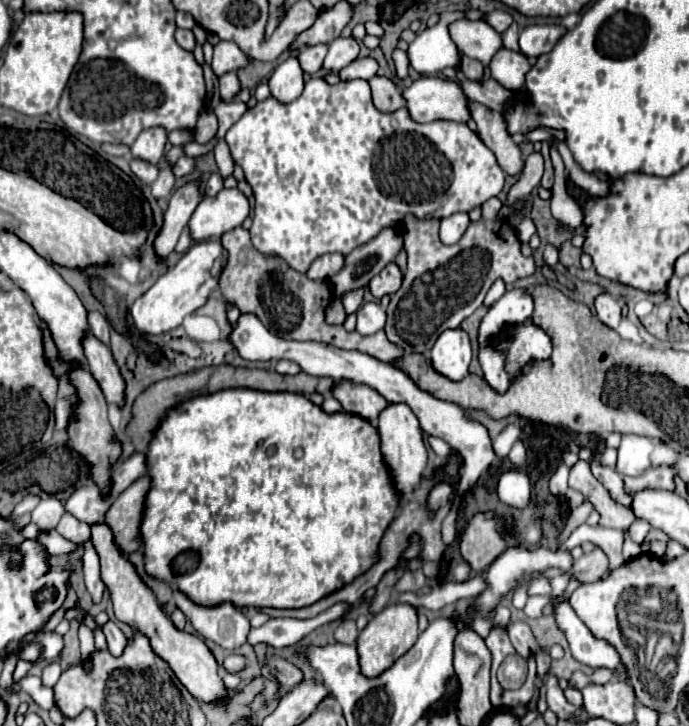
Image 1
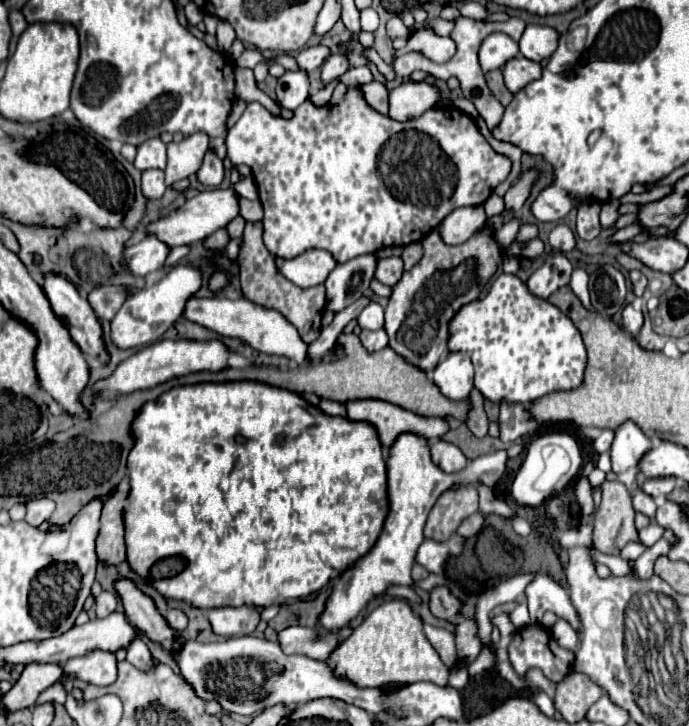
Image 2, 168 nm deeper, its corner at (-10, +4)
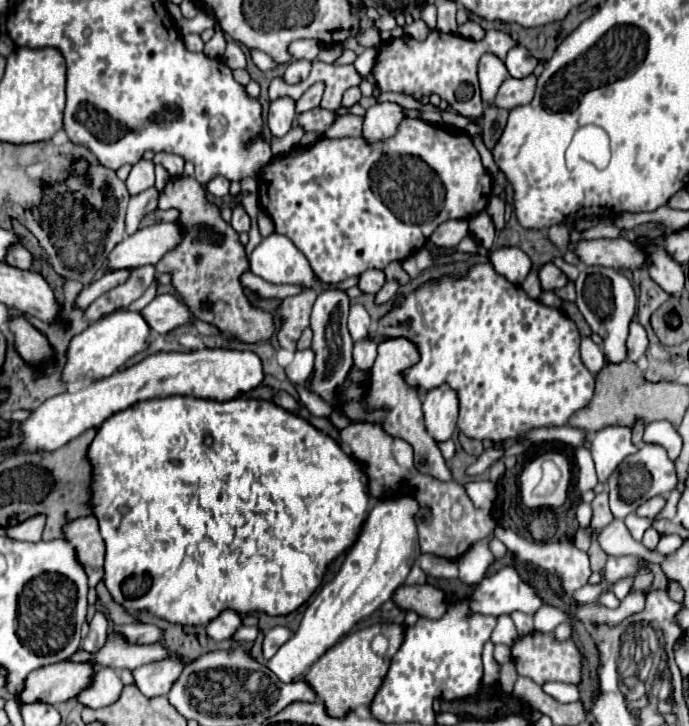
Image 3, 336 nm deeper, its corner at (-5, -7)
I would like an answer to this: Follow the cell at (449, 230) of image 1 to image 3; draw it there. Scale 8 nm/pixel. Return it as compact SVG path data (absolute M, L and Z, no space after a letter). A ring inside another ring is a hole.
M447 220L431 234L431 242L439 248L455 248L469 234L467 220Z

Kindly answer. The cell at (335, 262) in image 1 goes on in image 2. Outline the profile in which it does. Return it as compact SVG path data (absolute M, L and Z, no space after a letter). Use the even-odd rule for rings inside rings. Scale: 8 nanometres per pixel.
M308 249L298 257L274 257L278 271L298 287L314 287L326 281L328 273L336 267L332 255L322 249Z

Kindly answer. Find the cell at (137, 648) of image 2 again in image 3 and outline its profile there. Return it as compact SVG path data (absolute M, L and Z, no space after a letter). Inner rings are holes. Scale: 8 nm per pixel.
M173 658L161 660L161 662L151 662L151 664L143 664L139 668L133 670L133 678L137 688L145 694L145 696L161 696L167 694L171 684L179 678L183 670L183 662L177 662Z

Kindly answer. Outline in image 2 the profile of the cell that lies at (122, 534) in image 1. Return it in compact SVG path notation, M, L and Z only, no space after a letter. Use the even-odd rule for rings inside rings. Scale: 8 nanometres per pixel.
M128 483L120 485L120 489L102 505L100 531L96 539L96 555L98 555L98 561L104 565L118 565L126 561L124 521L122 521L126 495L128 495Z

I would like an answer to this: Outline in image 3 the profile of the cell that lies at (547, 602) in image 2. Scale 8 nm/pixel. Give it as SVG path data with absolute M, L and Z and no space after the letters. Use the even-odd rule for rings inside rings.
M505 566L497 574L481 580L471 600L473 612L489 616L511 614L513 610L535 616L541 606L543 600L539 598L535 588L523 582L511 566Z

